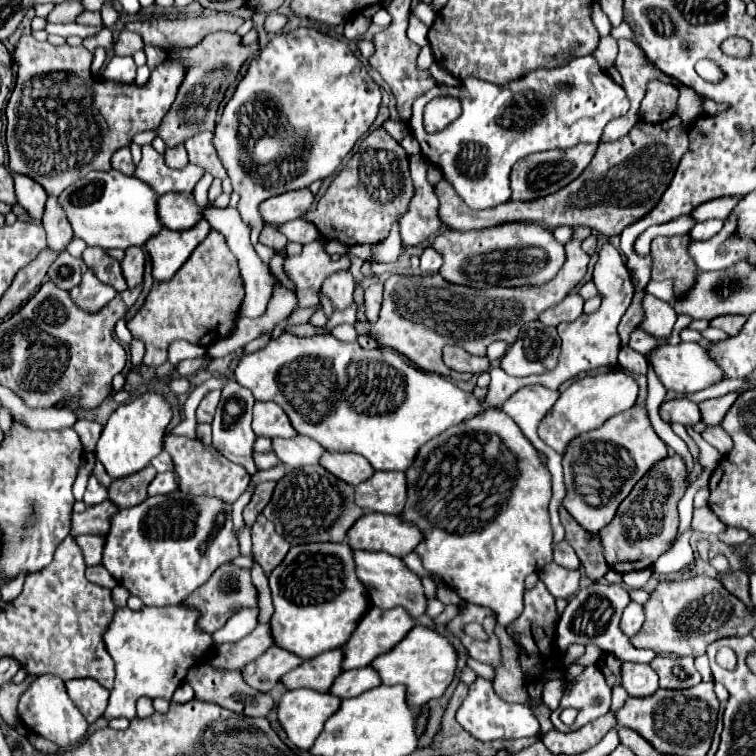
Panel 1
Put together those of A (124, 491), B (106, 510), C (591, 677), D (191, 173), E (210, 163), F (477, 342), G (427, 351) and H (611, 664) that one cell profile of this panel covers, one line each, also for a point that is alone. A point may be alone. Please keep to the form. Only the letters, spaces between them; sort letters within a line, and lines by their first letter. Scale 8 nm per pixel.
A
B
C
D
E
F G
H

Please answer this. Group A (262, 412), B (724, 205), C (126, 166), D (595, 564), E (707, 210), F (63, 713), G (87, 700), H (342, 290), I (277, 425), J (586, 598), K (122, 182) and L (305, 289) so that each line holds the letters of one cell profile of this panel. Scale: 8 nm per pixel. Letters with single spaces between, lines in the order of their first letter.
A I
B E
C
D
F
G
H
J
K
L

